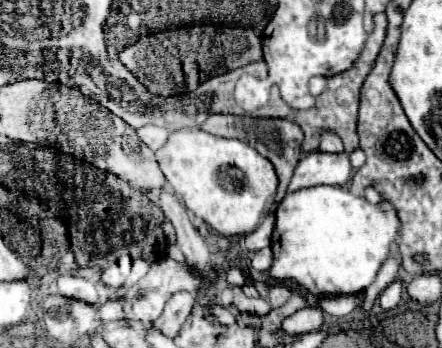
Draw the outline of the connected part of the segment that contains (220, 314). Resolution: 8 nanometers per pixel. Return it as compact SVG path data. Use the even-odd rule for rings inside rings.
M211 304L208 307L209 313L217 319L222 325L231 325L236 322L236 318L234 313L232 313L232 309L222 307L218 304Z

